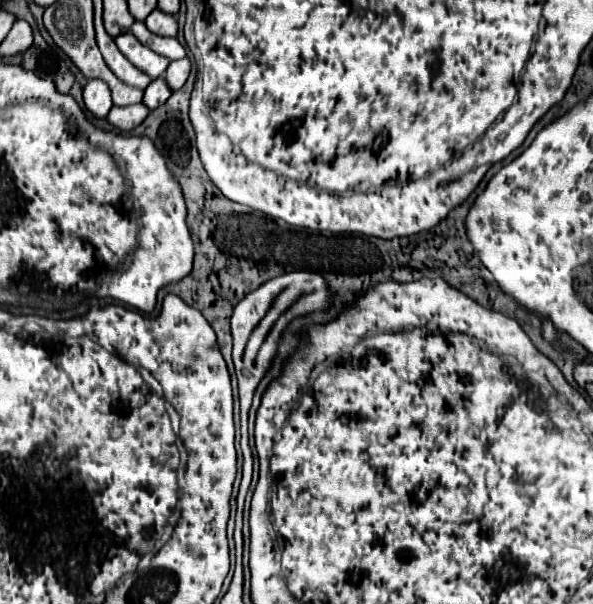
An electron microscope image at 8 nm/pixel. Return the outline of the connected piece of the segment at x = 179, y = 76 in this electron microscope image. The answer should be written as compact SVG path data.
M183 57L179 61L171 61L163 77L169 83L169 87L173 91L177 91L177 89L181 89L185 85L185 81L189 77L189 71L191 71L191 61L187 57Z

